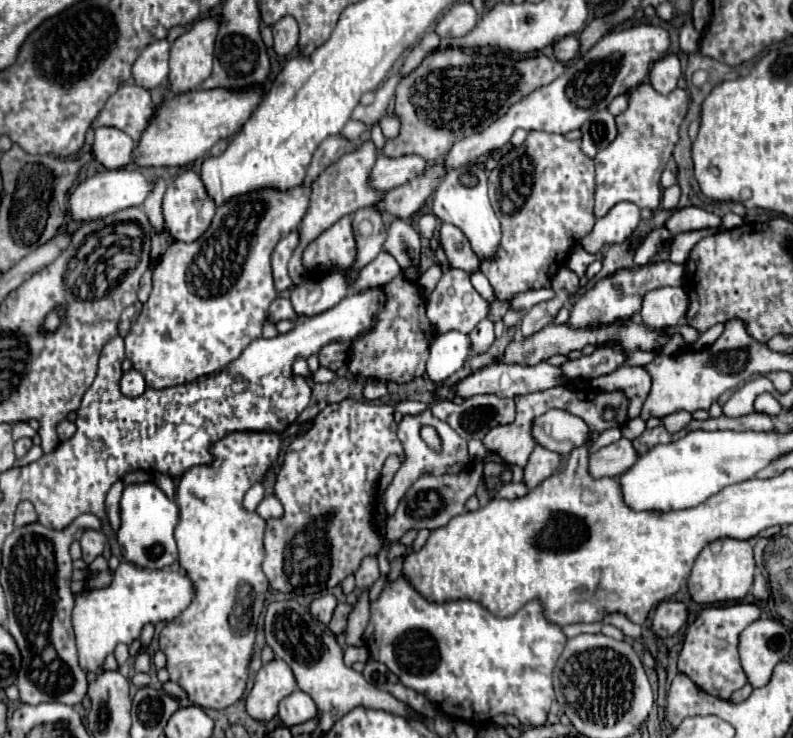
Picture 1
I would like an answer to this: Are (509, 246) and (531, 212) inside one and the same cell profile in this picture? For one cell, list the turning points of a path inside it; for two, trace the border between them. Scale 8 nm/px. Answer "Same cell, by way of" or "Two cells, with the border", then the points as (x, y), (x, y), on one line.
Same cell, by way of (512, 245)

